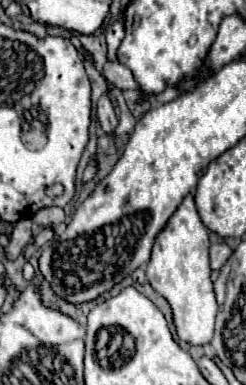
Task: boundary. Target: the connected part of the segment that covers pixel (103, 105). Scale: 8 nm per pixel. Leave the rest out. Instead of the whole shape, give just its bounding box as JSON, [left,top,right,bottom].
[98,94,118,132]

